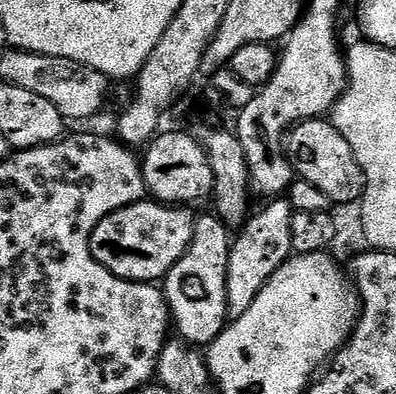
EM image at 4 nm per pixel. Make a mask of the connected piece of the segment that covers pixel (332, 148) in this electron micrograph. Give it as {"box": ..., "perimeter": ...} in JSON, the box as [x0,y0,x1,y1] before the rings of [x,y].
{"box":[287,119,365,205],"perimeter":[[[329,119],[303,121],[294,125],[287,134],[287,152],[289,162],[293,165],[294,174],[300,180],[311,183],[323,195],[327,195],[330,202],[349,205],[360,202],[361,194],[365,191],[365,176],[359,167],[359,159],[355,151],[351,151],[351,143],[343,139]]]}

